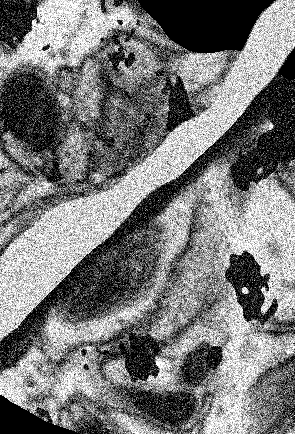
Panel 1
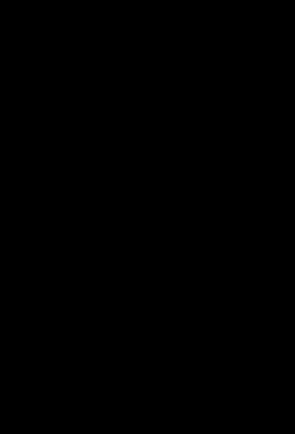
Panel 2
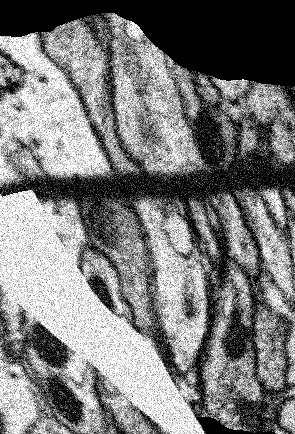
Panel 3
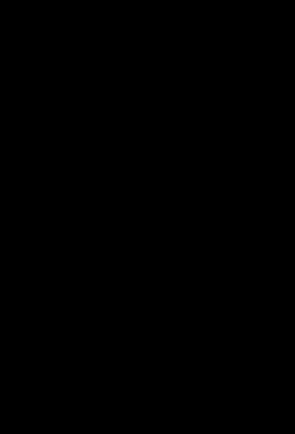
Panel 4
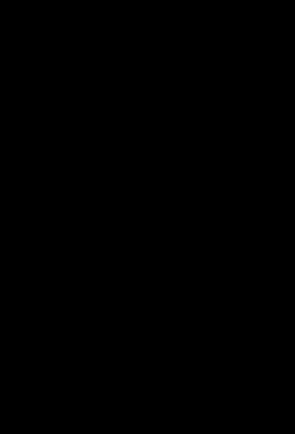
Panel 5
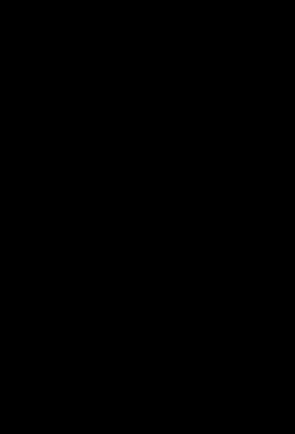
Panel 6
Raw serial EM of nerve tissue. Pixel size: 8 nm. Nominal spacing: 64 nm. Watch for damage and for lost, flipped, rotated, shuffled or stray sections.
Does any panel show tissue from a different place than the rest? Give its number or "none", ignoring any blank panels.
none

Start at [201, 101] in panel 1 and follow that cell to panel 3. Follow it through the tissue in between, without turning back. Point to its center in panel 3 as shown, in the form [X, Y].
[208, 93]

